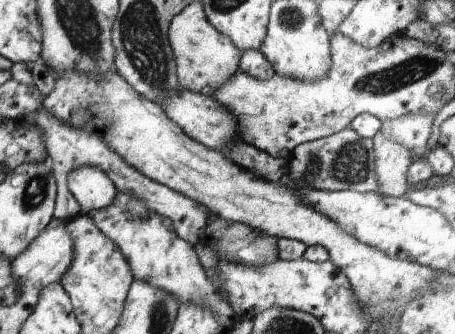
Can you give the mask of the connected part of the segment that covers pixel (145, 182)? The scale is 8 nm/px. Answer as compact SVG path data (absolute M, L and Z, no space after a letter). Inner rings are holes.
M43 105L38 111L26 117L21 124L32 124L43 133L43 142L50 160L49 166L57 185L55 208L53 209L54 218L69 220L76 214L81 213L80 204L71 199L67 178L71 172L78 168L89 166L96 169L99 174L108 176L108 179L112 181L118 192L129 193L130 196L142 202L149 210L156 211L161 216L172 220L178 237L190 242L192 245L199 243L199 239L202 238L202 233L206 228L206 220L208 219L207 209L203 205L173 192L169 187L160 185L152 181L148 176L137 172L136 169L122 160L120 156L110 151L108 146L104 145L103 141L100 141L99 136L94 131L71 128L68 124L62 123L49 114L43 108Z

